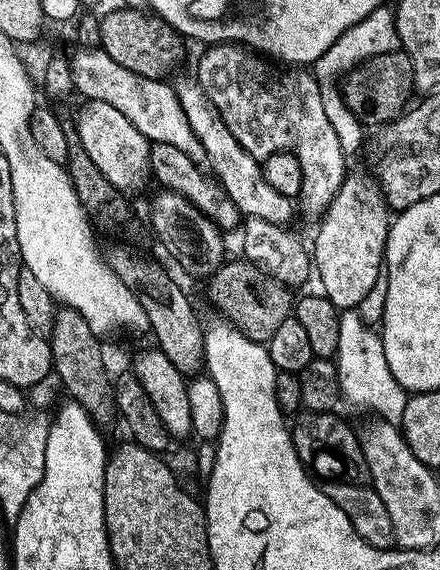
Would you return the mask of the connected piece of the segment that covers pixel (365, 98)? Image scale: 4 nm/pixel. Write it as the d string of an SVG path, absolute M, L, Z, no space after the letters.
M404 50L393 51L392 53L380 53L372 57L367 63L360 67L354 67L344 76L340 90L346 99L348 109L363 124L378 123L385 125L398 118L407 110L411 102L410 94L415 94L414 69L408 53Z

